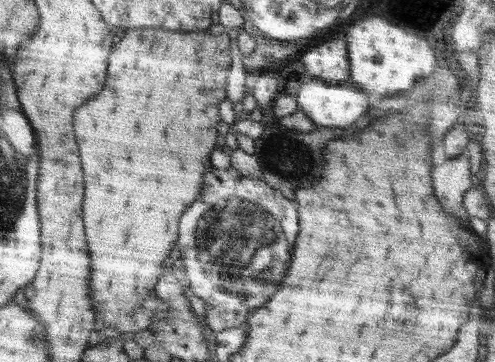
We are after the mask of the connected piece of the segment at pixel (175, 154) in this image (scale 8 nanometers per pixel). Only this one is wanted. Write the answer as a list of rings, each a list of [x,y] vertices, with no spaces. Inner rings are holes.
[[[149,28],[133,30],[133,34],[127,30],[123,40],[111,50],[107,86],[75,110],[75,136],[85,174],[83,222],[91,260],[89,286],[93,290],[94,318],[101,324],[101,329],[114,328],[121,334],[148,329],[159,316],[143,309],[139,298],[153,295],[154,286],[163,272],[163,260],[169,256],[173,242],[177,240],[179,218],[193,202],[193,196],[199,196],[203,177],[213,167],[209,154],[218,147],[219,104],[227,98],[225,84],[232,63],[226,32],[213,35],[209,30],[187,32]],[[145,162],[153,162],[151,168],[145,168]]]

